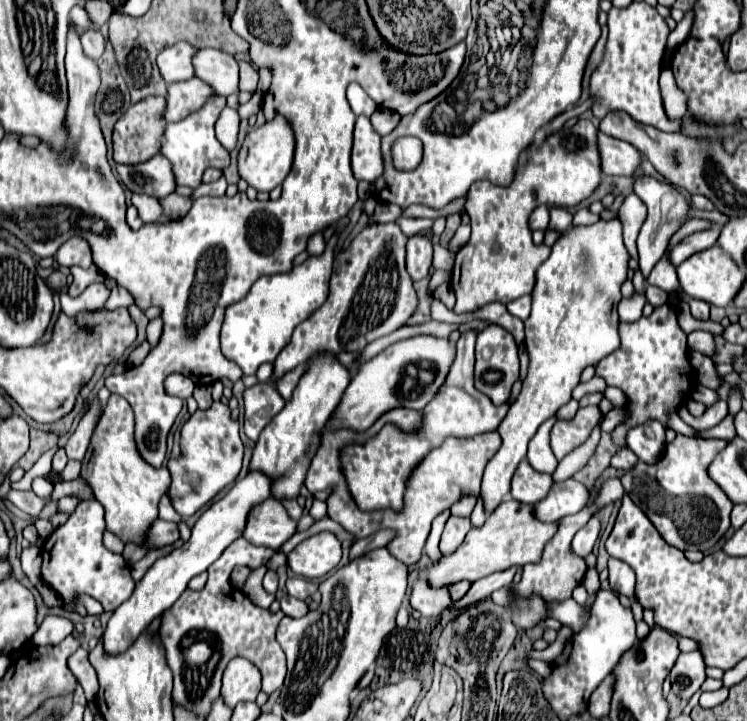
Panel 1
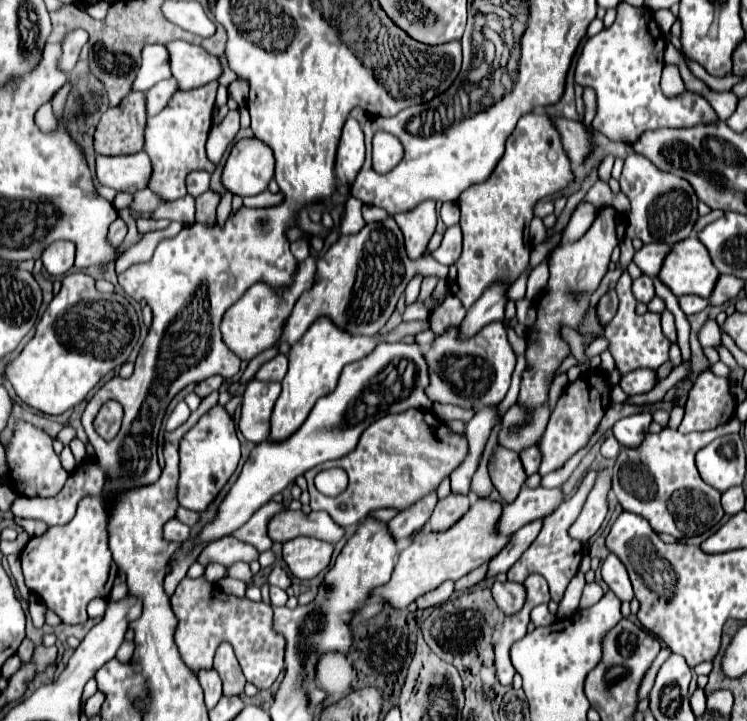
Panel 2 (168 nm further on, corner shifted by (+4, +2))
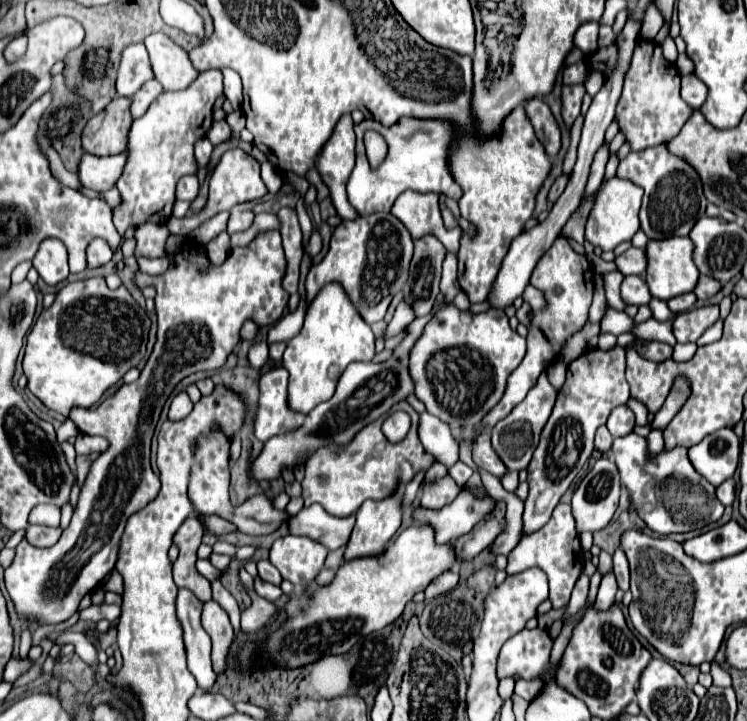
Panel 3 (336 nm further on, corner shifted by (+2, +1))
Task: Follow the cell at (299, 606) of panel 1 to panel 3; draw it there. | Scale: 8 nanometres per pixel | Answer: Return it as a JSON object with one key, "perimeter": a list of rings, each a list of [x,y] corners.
{"perimeter":[[[255,579],[255,591],[257,591],[257,595],[261,595],[263,599],[269,599],[269,601],[277,601],[283,595],[281,587],[271,585],[271,583],[263,581],[263,579]]]}

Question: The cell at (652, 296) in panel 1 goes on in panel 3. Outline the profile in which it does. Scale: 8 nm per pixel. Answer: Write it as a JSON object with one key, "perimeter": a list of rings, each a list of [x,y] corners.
{"perimeter":[[[631,275],[623,279],[621,285],[621,297],[627,305],[649,305],[653,295],[649,293],[649,287],[641,275]]]}

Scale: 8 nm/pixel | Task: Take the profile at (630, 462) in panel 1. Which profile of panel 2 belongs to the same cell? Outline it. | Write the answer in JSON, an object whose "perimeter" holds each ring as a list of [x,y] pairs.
{"perimeter":[[[607,436],[607,438],[603,440],[603,444],[601,444],[601,454],[603,454],[605,458],[609,458],[609,460],[615,460],[619,452],[621,452],[621,444],[619,444],[613,436]]]}

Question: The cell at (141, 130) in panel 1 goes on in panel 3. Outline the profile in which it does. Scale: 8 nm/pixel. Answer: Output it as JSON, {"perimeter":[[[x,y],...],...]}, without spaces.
{"perimeter":[[[115,97],[115,101],[111,101],[111,105],[107,105],[105,111],[91,117],[91,121],[87,121],[87,129],[83,131],[83,149],[91,155],[125,153],[127,143],[129,143],[129,129],[133,123],[133,115],[131,115],[129,107],[131,107],[131,99]]]}

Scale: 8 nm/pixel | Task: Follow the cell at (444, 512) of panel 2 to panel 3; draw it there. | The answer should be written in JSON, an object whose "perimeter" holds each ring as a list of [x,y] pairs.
{"perimeter":[[[443,477],[443,481],[437,481],[435,485],[429,485],[421,491],[423,493],[421,505],[431,511],[443,509],[459,495],[459,491],[461,491],[461,487],[451,477]]]}

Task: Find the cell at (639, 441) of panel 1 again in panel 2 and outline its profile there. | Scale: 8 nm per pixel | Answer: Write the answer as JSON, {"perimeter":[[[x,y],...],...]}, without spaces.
{"perimeter":[[[641,412],[641,414],[631,414],[627,418],[621,418],[613,424],[611,432],[617,438],[617,442],[625,448],[637,448],[651,424],[651,414]]]}

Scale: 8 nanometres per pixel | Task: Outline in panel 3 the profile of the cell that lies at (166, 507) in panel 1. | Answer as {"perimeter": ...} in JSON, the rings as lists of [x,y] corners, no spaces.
{"perimeter":[[[205,515],[205,517],[201,517],[201,523],[205,525],[205,529],[209,533],[215,533],[215,535],[225,535],[225,533],[231,533],[237,529],[231,521],[227,521],[219,515]]]}

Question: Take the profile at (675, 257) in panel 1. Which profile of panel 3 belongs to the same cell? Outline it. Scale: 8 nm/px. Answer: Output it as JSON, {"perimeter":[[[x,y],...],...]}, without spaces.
{"perimeter":[[[631,247],[621,257],[617,257],[615,263],[617,263],[617,267],[623,275],[645,275],[645,271],[647,271],[647,253],[645,253],[645,249]]]}

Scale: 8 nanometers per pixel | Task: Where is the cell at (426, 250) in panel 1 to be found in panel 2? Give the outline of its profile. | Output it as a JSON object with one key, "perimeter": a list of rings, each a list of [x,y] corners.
{"perimeter":[[[425,200],[417,204],[417,208],[411,208],[409,212],[401,212],[393,216],[395,222],[399,224],[403,236],[405,236],[405,248],[411,258],[421,258],[429,238],[437,226],[437,212],[435,212],[435,202]]]}

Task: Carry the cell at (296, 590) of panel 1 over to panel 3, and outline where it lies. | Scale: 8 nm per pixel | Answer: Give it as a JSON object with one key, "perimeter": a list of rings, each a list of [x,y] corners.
{"perimeter":[[[259,561],[259,563],[257,563],[257,569],[259,569],[259,577],[261,577],[263,581],[269,581],[269,583],[273,583],[273,585],[281,585],[283,577],[281,577],[279,569],[277,569],[271,561]]]}

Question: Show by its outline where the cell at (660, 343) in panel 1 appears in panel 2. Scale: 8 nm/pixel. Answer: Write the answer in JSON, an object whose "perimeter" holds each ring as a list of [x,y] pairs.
{"perimeter":[[[627,272],[621,274],[615,290],[619,296],[619,310],[617,310],[615,318],[605,326],[605,338],[609,340],[609,352],[613,354],[617,368],[621,370],[621,374],[627,374],[635,368],[655,368],[657,370],[663,362],[669,360],[669,346],[671,346],[671,342],[661,332],[661,316],[651,314],[651,312],[647,312],[643,316],[635,314],[637,302],[633,300],[631,278]]]}

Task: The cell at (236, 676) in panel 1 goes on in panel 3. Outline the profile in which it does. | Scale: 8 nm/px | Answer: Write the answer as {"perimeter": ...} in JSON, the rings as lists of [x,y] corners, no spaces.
{"perimeter":[[[207,601],[203,605],[201,623],[213,643],[213,653],[211,653],[213,669],[217,675],[221,675],[227,671],[231,643],[233,643],[233,627],[229,623],[229,615],[219,607],[219,603]]]}

